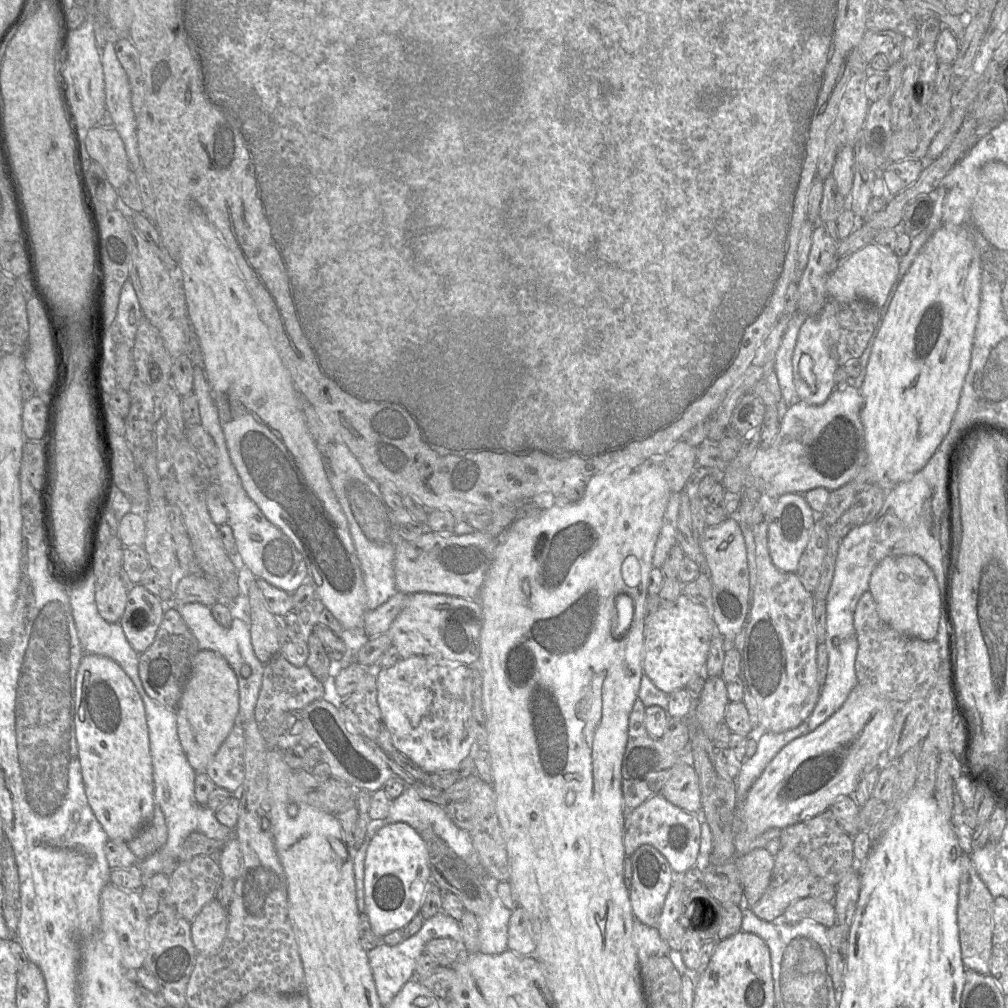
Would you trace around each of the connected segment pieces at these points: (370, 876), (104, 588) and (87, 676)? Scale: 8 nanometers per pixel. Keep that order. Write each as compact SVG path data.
M395 822L389 823L381 827L371 839L365 857L364 864L364 903L365 903L365 913L367 914L370 922L372 931L382 937L390 931L403 929L418 913L422 903L422 899L425 890L431 880L429 857L427 847L421 837L421 835L408 823L405 822Z
M123 573L106 578L105 583L96 582L95 602L99 614L109 623L119 623L126 607L128 591L123 581Z
M92 653L81 659L75 692L74 729L89 805L110 840L128 843L150 822L156 805L143 700L117 662Z

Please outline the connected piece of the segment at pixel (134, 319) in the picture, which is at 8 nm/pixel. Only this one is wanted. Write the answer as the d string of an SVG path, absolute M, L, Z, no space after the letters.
M130 279L124 283L115 317L120 333L134 341L138 327L145 319L140 302Z

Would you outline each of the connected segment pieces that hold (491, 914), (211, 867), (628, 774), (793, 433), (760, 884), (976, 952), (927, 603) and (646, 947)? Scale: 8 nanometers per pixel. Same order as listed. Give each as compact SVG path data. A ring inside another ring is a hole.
M489 891L491 902L487 912L478 917L479 951L500 954L508 950L508 926L512 911L508 909L495 891Z
M196 856L179 863L170 874L170 893L162 906L175 910L190 923L215 898L223 875L211 856Z
M637 698L630 711L628 720L628 739L621 766L622 810L628 815L654 795L660 794L665 782L681 764L691 764L690 744L687 752L674 752L665 746L661 739L649 736L645 727L645 709Z
M850 385L844 389L834 390L819 406L797 401L787 409L771 446L756 451L749 464L748 484L757 488L761 493L777 499L788 493L804 494L814 488L825 488L831 492L850 483L860 467L866 463L866 442L861 411L860 390Z
M756 848L746 854L737 855L735 864L744 890L744 906L754 906L769 886L774 856L765 848Z
M962 853L958 891L957 924L961 958L966 969L980 974L990 974L989 960L992 948L993 896L978 876L970 855Z
M917 555L889 556L871 573L868 591L881 620L906 637L935 640L940 617L940 591L931 568Z
M636 920L633 925L633 941L640 964L653 956L667 955L681 976L686 973L687 968L680 952L669 948L656 927L650 927Z

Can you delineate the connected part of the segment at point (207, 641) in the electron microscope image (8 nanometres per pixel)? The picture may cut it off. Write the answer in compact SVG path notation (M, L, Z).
M201 603L178 604L176 609L196 637L200 650L209 649L219 653L227 660L235 672L239 689L239 712L236 717L236 724L243 725L253 719L265 664L255 655L251 643L249 625L241 619L234 618L229 627L223 627L214 619L210 608Z

